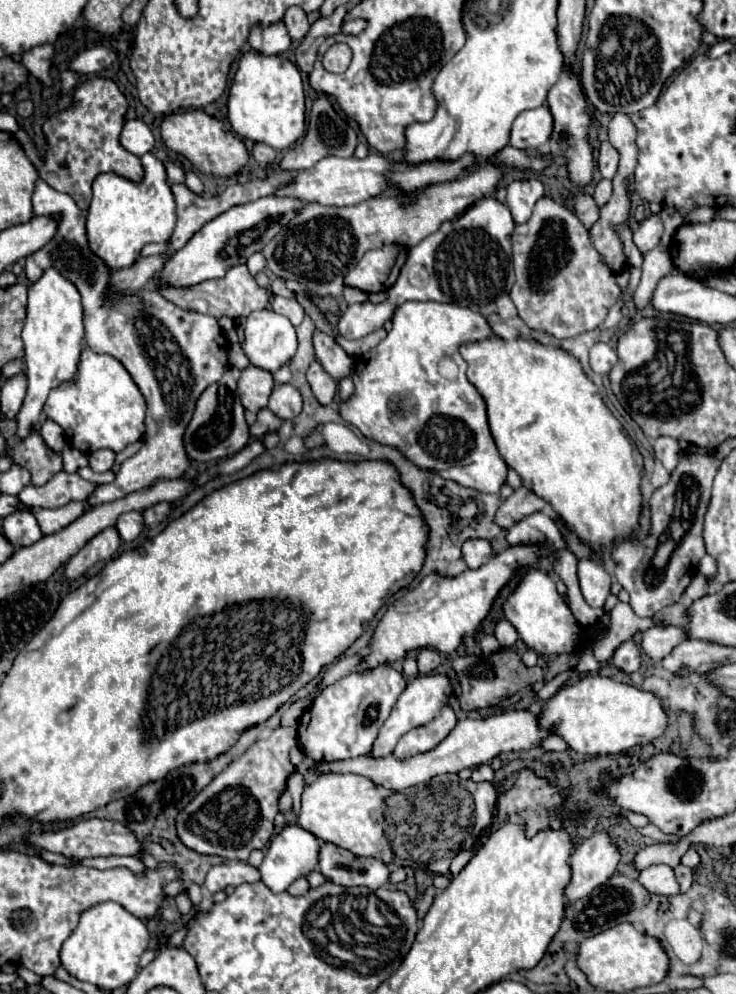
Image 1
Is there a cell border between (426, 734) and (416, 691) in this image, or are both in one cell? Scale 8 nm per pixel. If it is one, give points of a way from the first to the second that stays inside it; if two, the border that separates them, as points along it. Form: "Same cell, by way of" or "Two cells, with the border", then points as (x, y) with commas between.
Two cells, with the border (393, 754), (399, 739), (405, 733), (408, 733), (415, 727), (426, 725), (429, 721), (435, 719), (441, 712), (441, 709), (448, 704)

